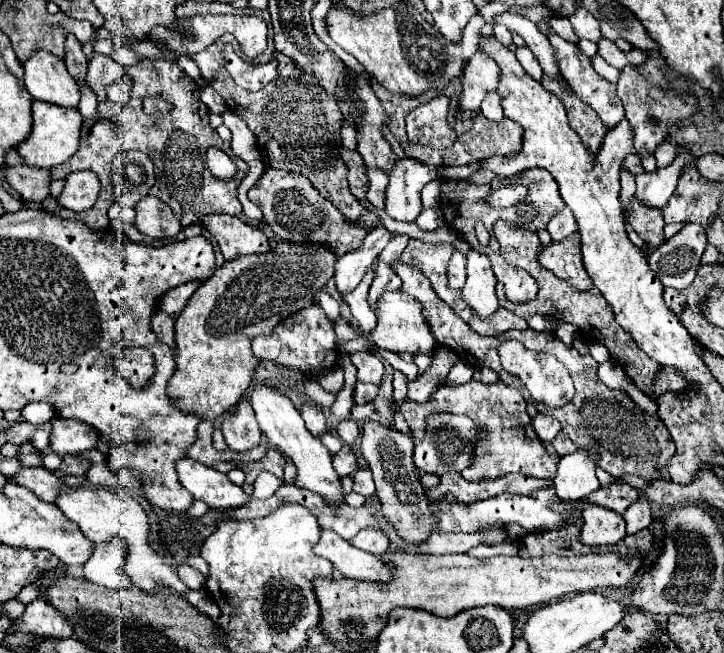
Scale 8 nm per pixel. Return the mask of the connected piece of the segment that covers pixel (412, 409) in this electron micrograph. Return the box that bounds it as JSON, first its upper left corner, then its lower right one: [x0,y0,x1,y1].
[401,380,557,482]

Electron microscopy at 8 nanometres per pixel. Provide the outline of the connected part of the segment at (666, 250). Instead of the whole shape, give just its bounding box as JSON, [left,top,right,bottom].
[649,222,705,290]

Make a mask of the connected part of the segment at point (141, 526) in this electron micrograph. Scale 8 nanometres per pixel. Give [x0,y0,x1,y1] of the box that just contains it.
[57,488,185,594]

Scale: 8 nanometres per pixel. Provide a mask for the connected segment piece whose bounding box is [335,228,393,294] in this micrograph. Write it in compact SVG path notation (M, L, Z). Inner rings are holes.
M379 228L379 236L367 236L363 238L363 244L355 250L349 250L347 254L337 258L335 266L335 286L341 294L351 292L357 288L357 284L363 280L367 268L373 264L375 256L389 244L393 234Z

